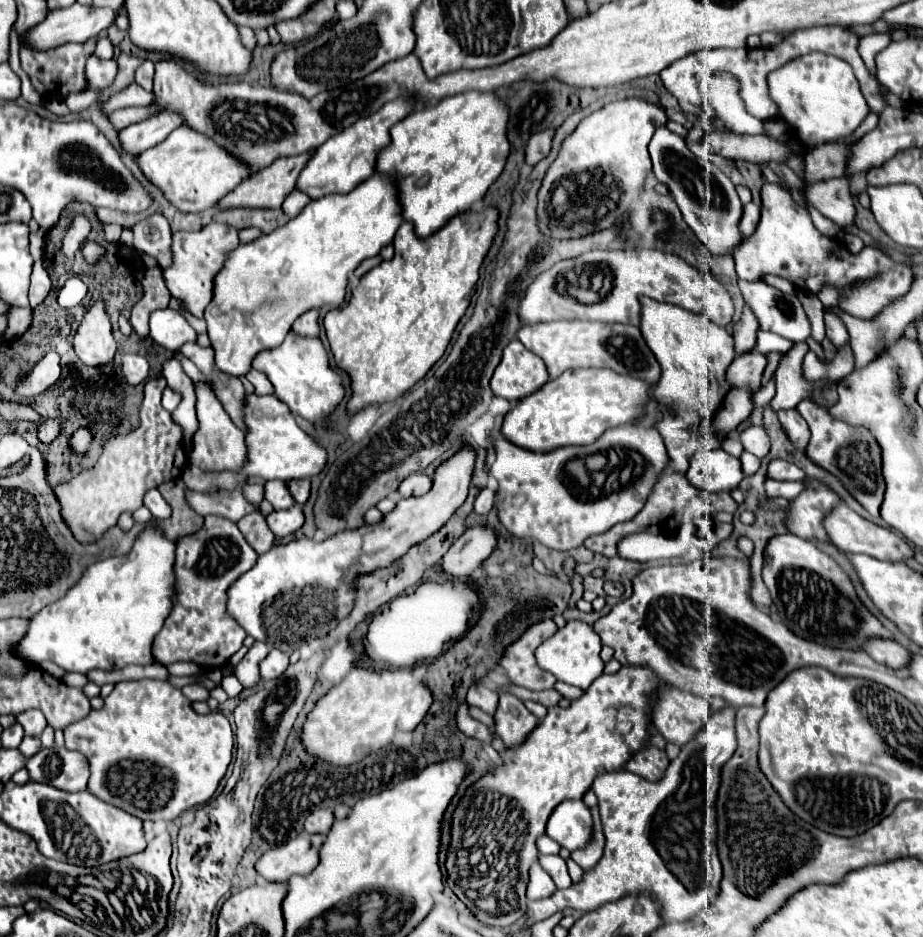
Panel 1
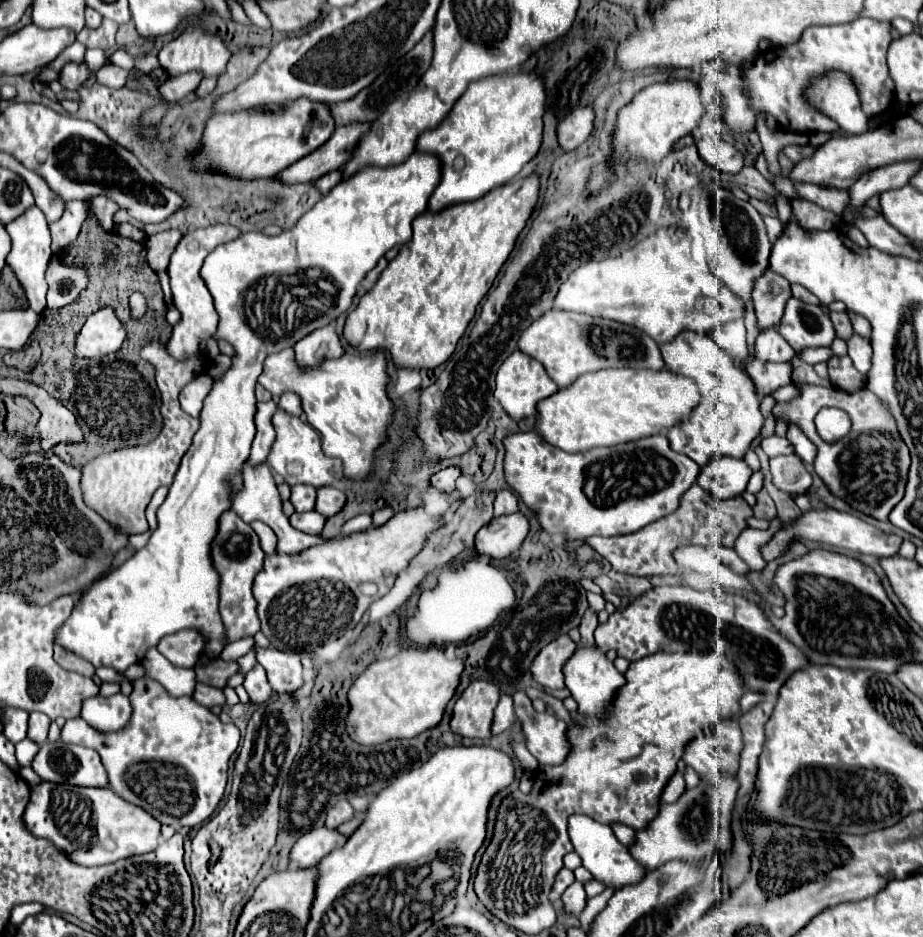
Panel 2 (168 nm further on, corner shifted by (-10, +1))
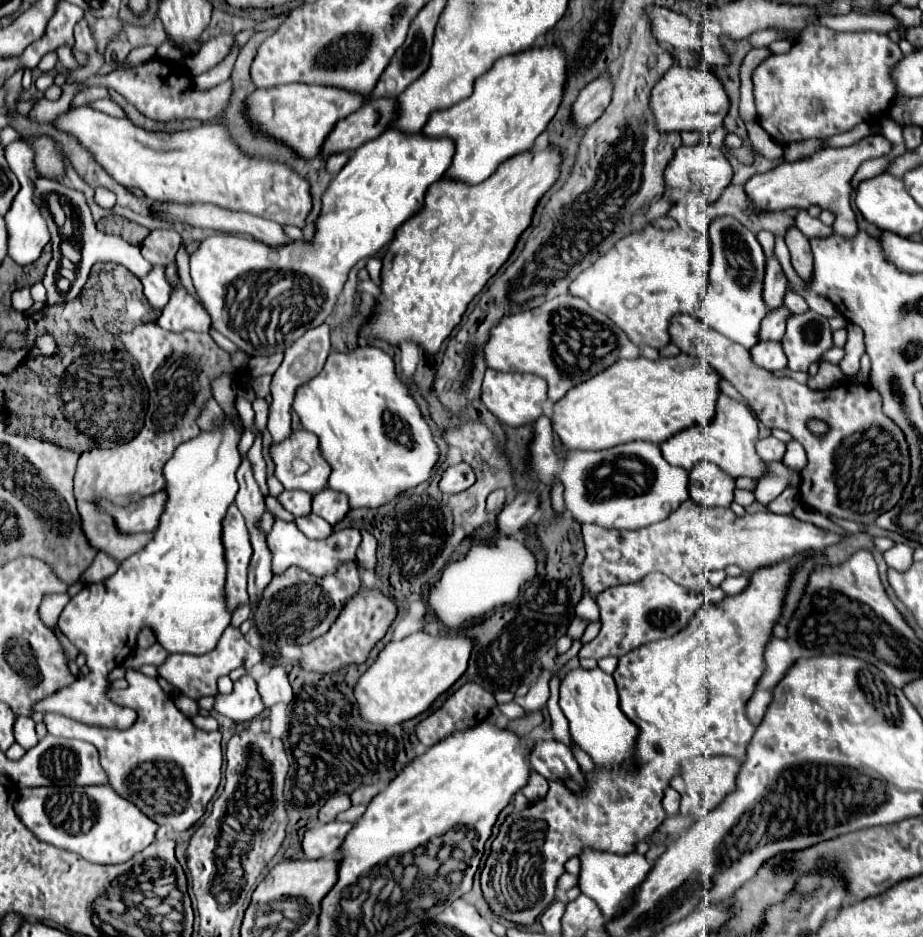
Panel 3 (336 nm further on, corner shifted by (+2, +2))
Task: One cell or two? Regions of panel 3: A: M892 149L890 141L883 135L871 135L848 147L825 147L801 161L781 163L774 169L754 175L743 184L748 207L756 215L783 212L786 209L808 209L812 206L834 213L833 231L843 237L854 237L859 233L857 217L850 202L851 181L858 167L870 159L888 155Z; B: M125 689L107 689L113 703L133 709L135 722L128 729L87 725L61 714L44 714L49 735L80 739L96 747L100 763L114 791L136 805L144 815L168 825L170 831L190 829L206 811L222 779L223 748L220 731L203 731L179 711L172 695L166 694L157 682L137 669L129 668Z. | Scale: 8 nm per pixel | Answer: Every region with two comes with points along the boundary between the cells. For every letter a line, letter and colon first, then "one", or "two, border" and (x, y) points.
A: one
B: one

